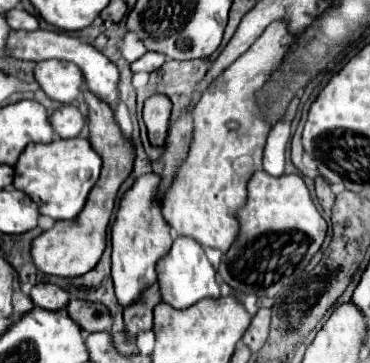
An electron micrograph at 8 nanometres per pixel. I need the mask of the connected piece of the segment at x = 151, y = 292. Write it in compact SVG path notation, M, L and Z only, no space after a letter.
M152 284L142 292L142 298L128 308L124 308L124 320L126 320L126 332L130 336L136 336L142 330L152 328L152 310L160 302L160 292L158 286Z

